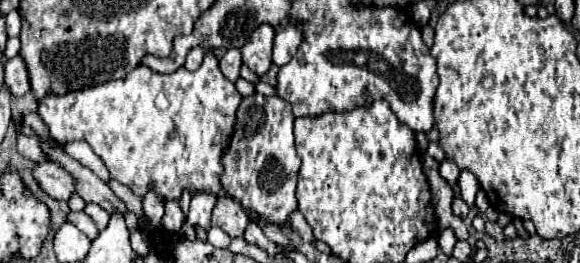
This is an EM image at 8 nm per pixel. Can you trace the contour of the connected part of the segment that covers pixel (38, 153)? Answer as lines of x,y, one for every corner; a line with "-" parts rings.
17,129
17,145
19,145
19,153
35,163
41,163
41,161
49,161
49,157
45,157
45,151
41,149
41,141
39,137
27,137
23,135
19,129

